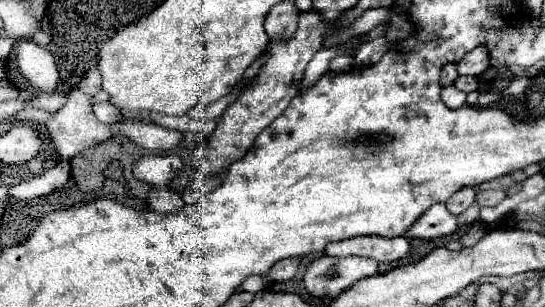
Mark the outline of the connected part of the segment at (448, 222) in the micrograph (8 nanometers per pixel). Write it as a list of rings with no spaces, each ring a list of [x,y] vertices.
[[[435,203],[433,207],[429,207],[429,211],[425,211],[415,223],[413,227],[409,227],[403,237],[407,239],[441,239],[447,237],[451,233],[455,233],[461,225],[471,225],[479,221],[479,209],[477,207],[469,207],[467,211],[463,211],[461,215],[453,215],[449,213],[449,209],[445,207],[445,203]]]

